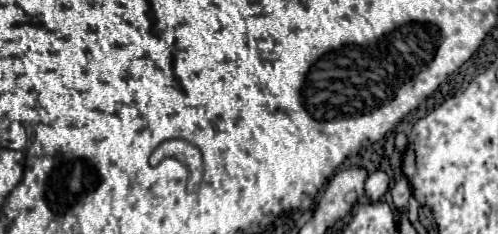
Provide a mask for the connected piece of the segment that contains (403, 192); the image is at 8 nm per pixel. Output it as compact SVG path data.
M405 177L395 181L395 187L391 189L391 197L395 203L395 209L399 211L399 215L403 215L403 207L408 204L409 197L411 197L411 187Z

